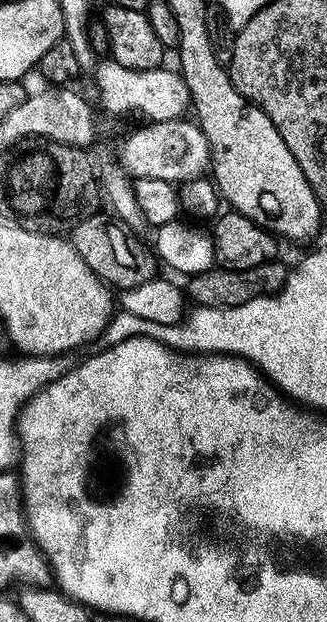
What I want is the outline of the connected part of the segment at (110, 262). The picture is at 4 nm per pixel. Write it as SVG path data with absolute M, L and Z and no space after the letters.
M83 216L73 226L75 227L74 234L69 234L68 240L76 247L80 259L84 259L88 267L92 267L92 271L99 279L106 282L107 286L121 291L140 287L140 283L148 283L159 276L160 261L149 244L146 246L144 242L130 237L131 230L117 220L109 216L108 218L94 216Z

